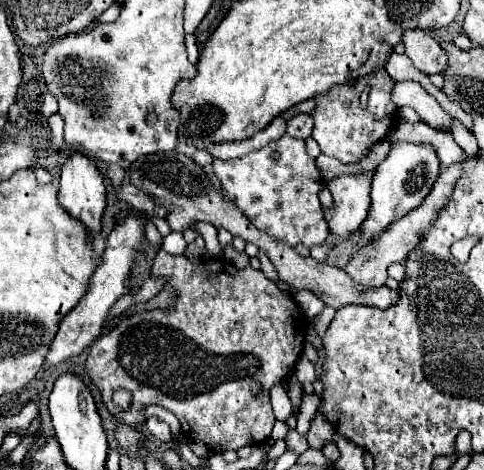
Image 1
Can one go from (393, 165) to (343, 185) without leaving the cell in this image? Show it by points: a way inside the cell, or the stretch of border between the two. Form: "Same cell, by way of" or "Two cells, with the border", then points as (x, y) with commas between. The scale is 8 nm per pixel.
Two cells, with the border (358, 232), (363, 221), (367, 218), (369, 207), (371, 206), (370, 194), (376, 171)

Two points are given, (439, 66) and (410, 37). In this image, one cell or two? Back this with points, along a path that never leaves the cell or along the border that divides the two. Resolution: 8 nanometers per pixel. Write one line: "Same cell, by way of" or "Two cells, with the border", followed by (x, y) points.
Same cell, by way of (437, 67)

